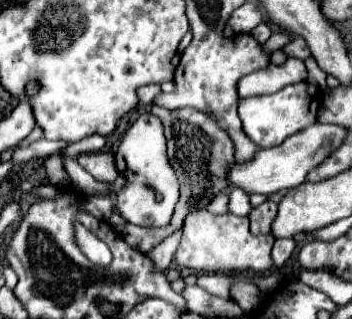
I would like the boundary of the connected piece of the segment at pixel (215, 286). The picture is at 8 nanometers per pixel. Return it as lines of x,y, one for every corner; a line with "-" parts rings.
204,274
198,276
198,286
202,286
206,292
220,296
224,300
232,300
230,288
234,286
236,276
224,276
224,274

